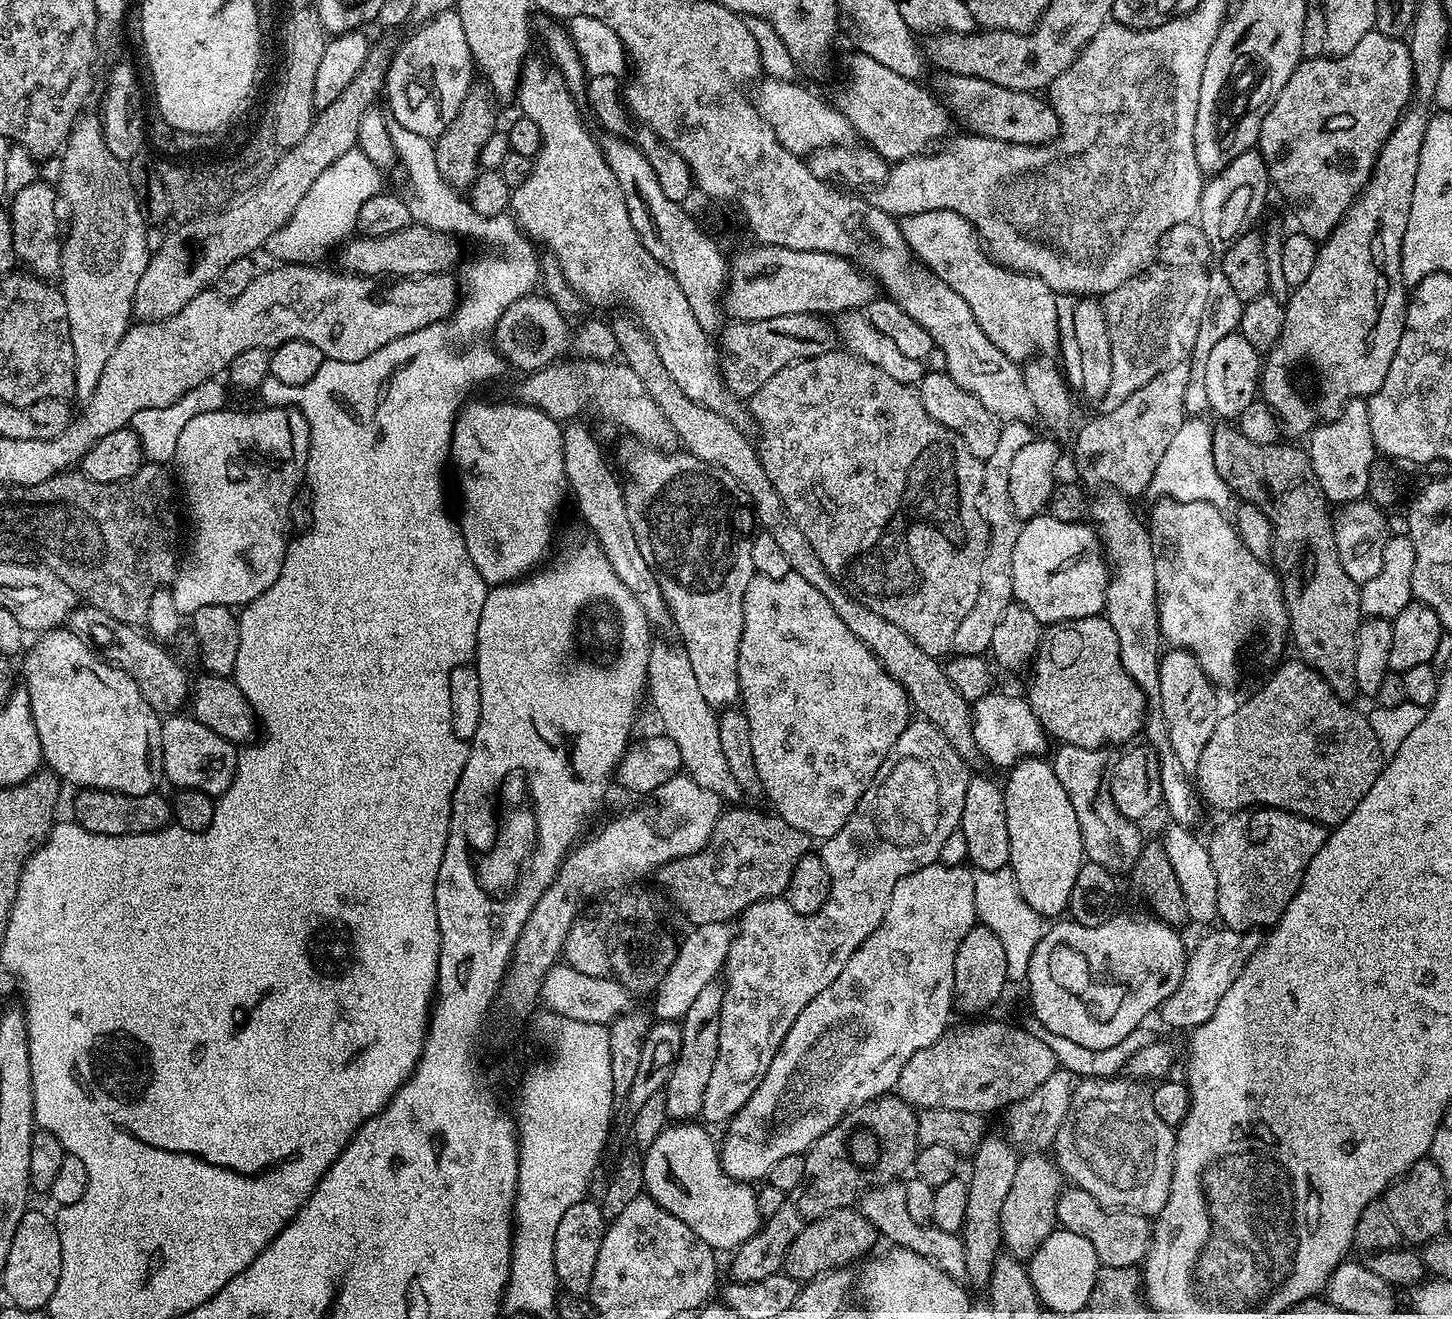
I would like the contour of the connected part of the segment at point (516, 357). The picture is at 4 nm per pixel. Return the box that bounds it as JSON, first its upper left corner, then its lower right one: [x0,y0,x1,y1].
[492,294,570,372]

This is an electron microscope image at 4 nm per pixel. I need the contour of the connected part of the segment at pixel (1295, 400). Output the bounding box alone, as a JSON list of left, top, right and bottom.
[1259,103,1430,437]

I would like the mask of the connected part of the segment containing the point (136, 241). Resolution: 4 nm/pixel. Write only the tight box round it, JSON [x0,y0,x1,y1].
[58,114,150,402]

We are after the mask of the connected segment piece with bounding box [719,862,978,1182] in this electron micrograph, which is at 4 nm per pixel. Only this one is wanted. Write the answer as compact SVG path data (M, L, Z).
M941 862L927 864L906 874L894 886L890 906L886 906L886 914L874 934L850 954L850 962L842 966L842 974L798 1014L758 1090L750 1094L750 1102L728 1121L728 1133L719 1150L720 1165L731 1180L763 1181L770 1166L786 1158L786 1154L807 1153L814 1141L840 1123L851 1108L895 1089L902 1066L918 1050L926 1050L926 1046L943 1036L949 1027L948 1015L954 1012L955 955L967 932L977 924L971 867L952 867Z

